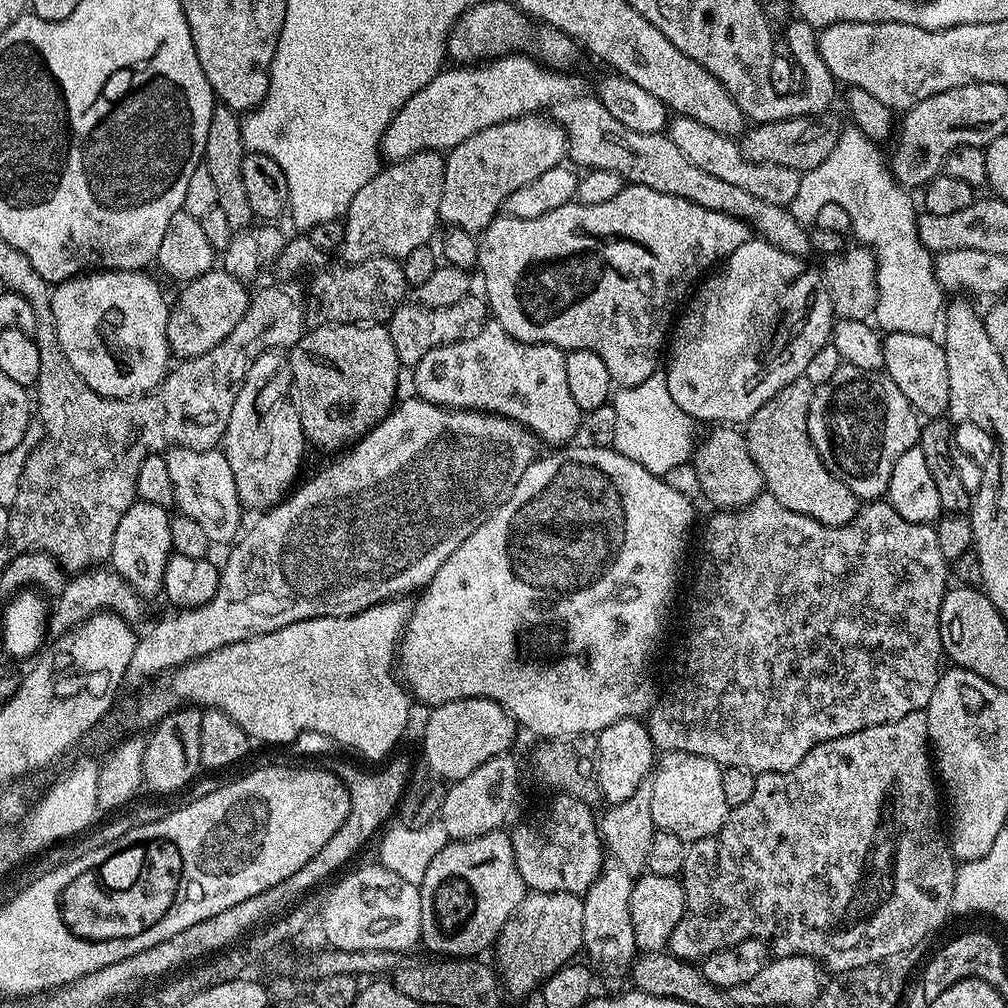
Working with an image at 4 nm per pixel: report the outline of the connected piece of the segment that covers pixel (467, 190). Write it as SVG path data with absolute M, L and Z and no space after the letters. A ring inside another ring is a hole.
M529 114L518 120L507 120L478 134L470 134L447 153L444 162L444 185L440 199L440 219L445 225L465 228L479 234L495 220L506 198L538 174L559 168L568 154L568 136L564 127L544 114Z

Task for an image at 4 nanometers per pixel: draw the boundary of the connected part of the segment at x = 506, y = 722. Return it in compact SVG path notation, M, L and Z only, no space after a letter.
M466 698L451 700L445 704L435 705L431 709L428 721L424 724L424 760L428 763L427 771L431 775L445 781L455 782L466 778L466 774L474 774L482 762L490 762L490 758L505 755L518 733L518 725L511 714L498 702L486 698Z

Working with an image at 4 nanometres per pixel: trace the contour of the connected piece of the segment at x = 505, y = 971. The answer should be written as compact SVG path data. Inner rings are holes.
M529 891L518 910L506 922L496 939L494 953L502 988L512 996L528 996L537 991L563 964L584 946L582 910L584 901L569 892Z

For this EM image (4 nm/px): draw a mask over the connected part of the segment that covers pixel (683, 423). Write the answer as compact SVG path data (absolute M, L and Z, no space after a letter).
M657 372L638 386L619 389L613 395L611 405L616 411L612 446L624 457L661 478L691 459L696 446L696 424L672 399L663 373Z

